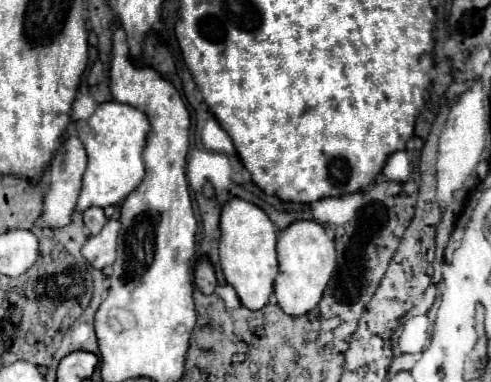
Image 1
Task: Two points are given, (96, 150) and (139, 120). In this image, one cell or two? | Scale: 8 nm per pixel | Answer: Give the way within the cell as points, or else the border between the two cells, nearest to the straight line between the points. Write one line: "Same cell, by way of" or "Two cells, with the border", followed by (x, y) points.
Same cell, by way of (110, 154)

